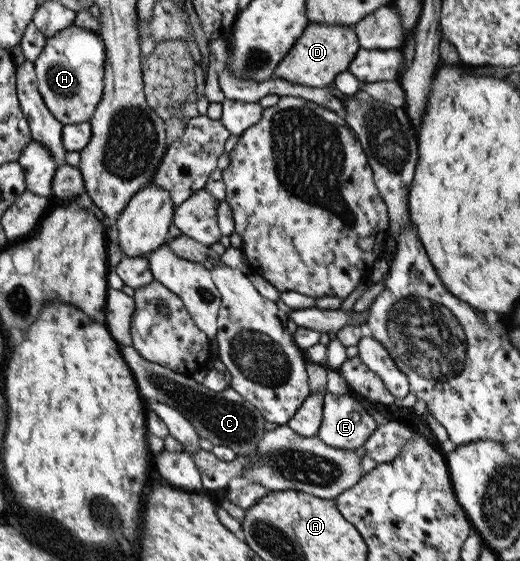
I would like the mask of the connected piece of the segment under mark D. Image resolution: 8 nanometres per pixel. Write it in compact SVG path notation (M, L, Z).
M308 23L300 38L294 43L290 52L276 67L275 74L279 78L314 88L326 88L334 83L337 74L347 70L357 55L359 40L352 26L325 25L324 23Z

